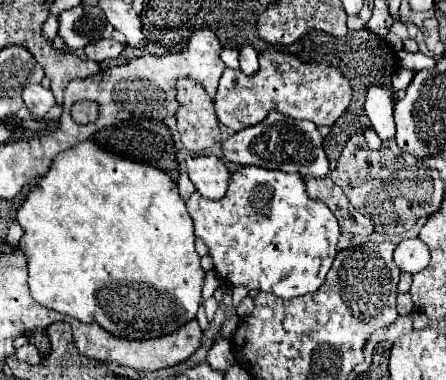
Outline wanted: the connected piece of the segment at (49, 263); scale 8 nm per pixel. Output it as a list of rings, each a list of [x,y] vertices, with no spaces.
[[[89,138],[81,144],[77,144],[75,148],[59,154],[53,160],[51,170],[41,178],[39,186],[41,188],[31,190],[31,194],[25,198],[23,206],[17,210],[17,222],[23,228],[23,236],[19,240],[19,250],[23,250],[27,264],[29,264],[29,282],[27,282],[29,292],[39,304],[43,304],[55,312],[67,314],[75,320],[81,320],[85,324],[99,324],[109,334],[115,334],[119,338],[131,338],[131,340],[147,340],[147,338],[159,338],[159,336],[171,334],[179,326],[183,326],[185,322],[195,318],[197,308],[201,304],[201,286],[203,286],[205,272],[201,268],[201,260],[199,260],[199,254],[195,252],[195,244],[193,244],[195,242],[193,222],[187,216],[185,202],[181,200],[181,196],[177,192],[177,184],[165,172],[161,172],[155,166],[137,164],[127,158],[119,158],[111,152],[105,152]]]

